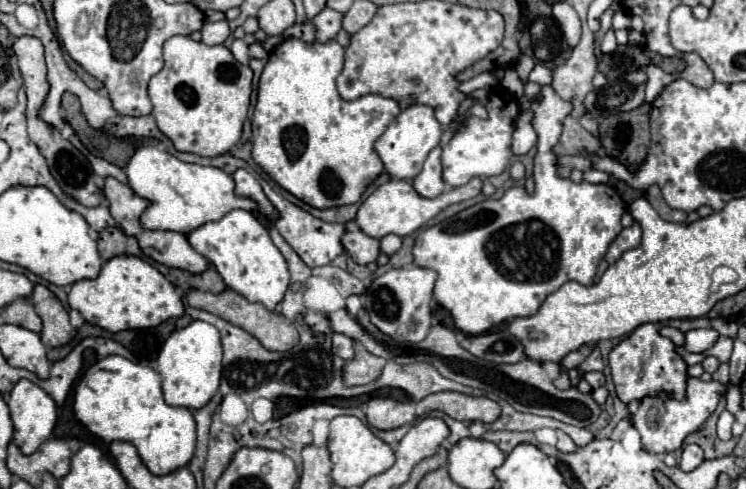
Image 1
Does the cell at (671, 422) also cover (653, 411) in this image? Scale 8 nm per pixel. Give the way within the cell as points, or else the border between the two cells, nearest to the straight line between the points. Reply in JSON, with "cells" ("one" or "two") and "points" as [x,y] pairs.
{"cells":"one","points":[[661,421]]}

